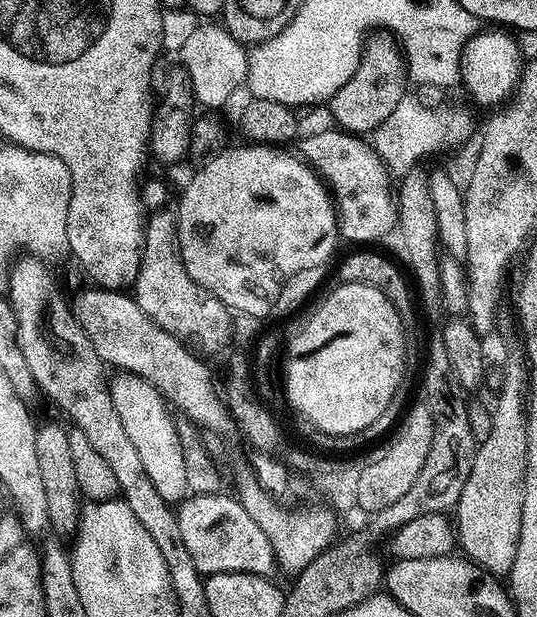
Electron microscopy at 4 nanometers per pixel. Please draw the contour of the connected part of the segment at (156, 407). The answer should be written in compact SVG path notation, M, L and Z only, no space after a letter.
M121 372L116 376L117 379L109 382L111 400L115 404L115 412L119 412L119 420L123 420L127 436L131 436L131 444L135 444L139 452L139 460L143 460L147 476L151 476L151 484L155 484L155 489L165 502L180 503L190 491L187 486L183 449L176 432L175 414L170 403L147 378L140 378L138 374L128 372Z

